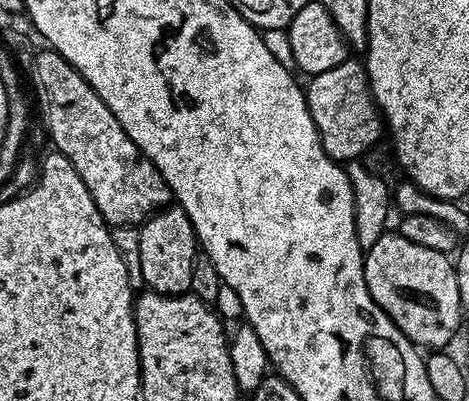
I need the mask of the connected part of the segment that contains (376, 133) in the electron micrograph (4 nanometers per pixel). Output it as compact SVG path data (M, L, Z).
M359 58L344 59L342 65L313 75L306 83L310 117L314 117L322 149L337 161L359 160L382 139L382 116L372 98L372 88L368 86L368 68L356 59Z

